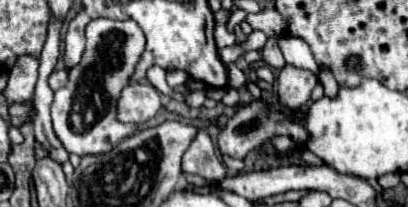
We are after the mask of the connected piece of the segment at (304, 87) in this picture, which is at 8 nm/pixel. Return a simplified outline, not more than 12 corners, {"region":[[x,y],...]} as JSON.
{"region":[[286,65],[280,101],[298,109],[310,101],[316,73]]}

